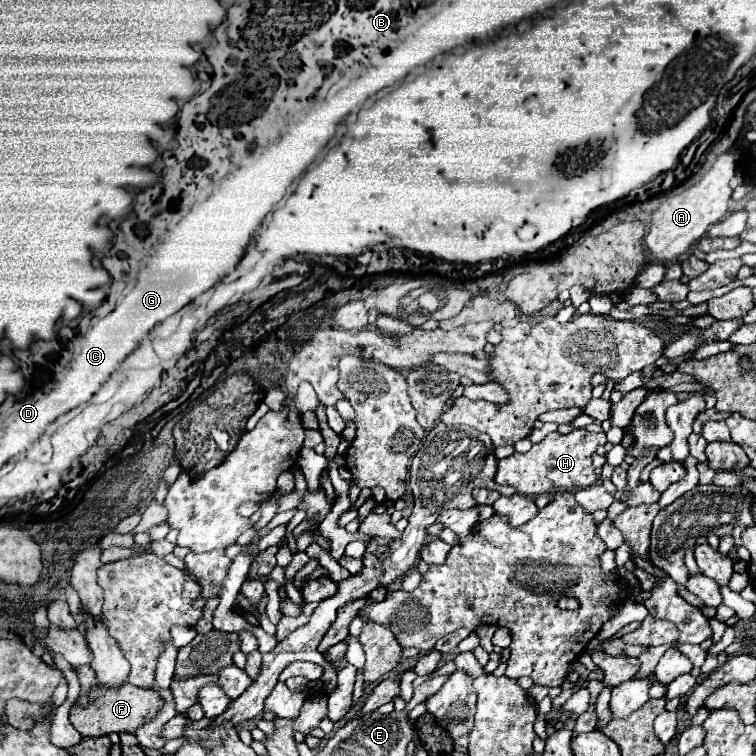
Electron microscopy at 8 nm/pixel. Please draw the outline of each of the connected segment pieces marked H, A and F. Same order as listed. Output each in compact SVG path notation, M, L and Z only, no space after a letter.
M575 429L567 435L551 433L541 443L535 443L527 453L513 453L511 457L499 459L495 483L497 485L511 485L517 489L517 493L525 497L537 497L537 495L555 495L557 491L577 491L583 487L591 487L597 481L597 475L593 471L591 457L597 451L599 445L605 445L607 437L605 433L589 433L587 429Z
M723 153L717 163L701 177L699 183L693 187L685 189L683 193L677 193L663 201L651 215L651 229L645 235L645 245L647 251L659 259L659 261L671 261L679 255L683 255L693 243L697 243L711 225L721 221L729 209L729 199L731 199L731 179L735 175L735 165L737 165L739 153Z
M123 683L123 687L117 689L107 689L103 685L95 687L91 691L91 699L93 703L87 709L79 709L73 705L71 709L71 723L73 727L83 735L83 737L103 737L103 735L111 735L111 733L135 733L137 727L149 723L165 705L163 697L153 691L153 689L139 689L135 685Z

